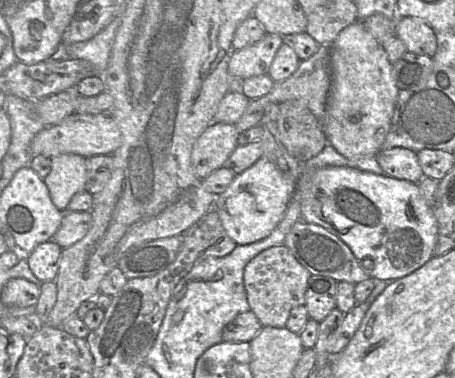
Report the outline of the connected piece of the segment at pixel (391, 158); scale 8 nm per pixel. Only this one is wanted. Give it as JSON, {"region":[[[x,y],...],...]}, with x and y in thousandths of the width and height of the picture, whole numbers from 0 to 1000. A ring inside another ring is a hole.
{"region":[[[888,389],[837,397],[829,429],[851,466],[919,484],[932,460],[919,426],[916,405]]]}

